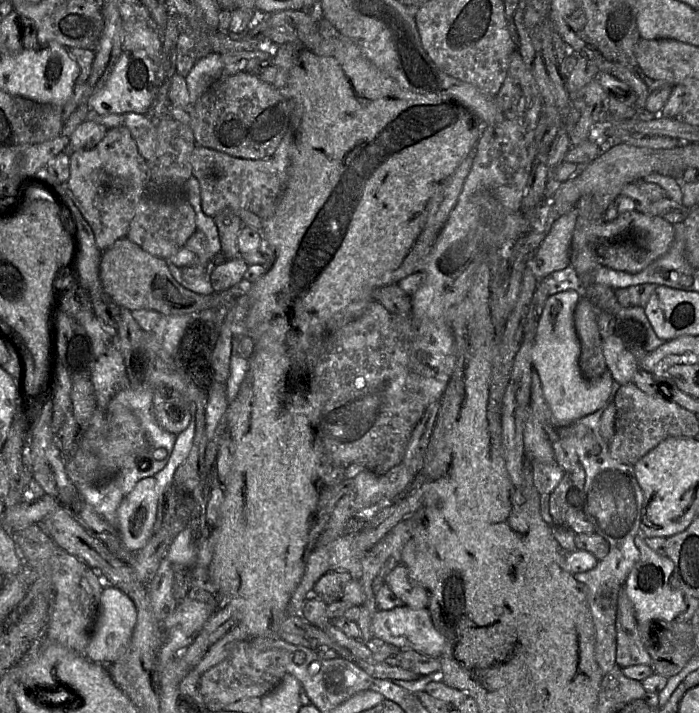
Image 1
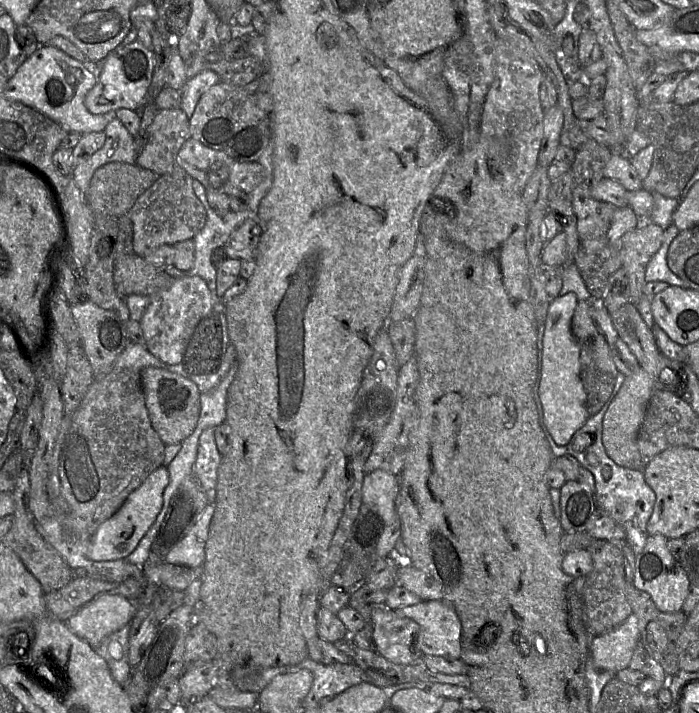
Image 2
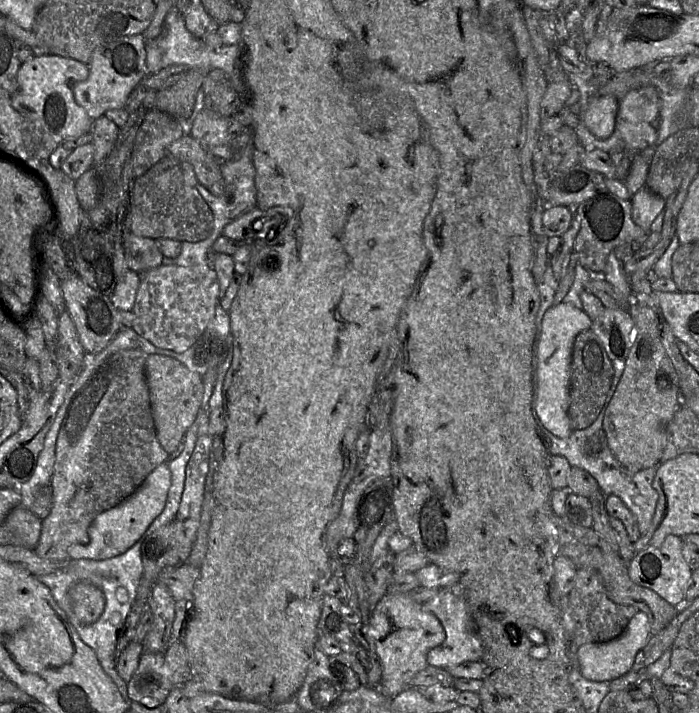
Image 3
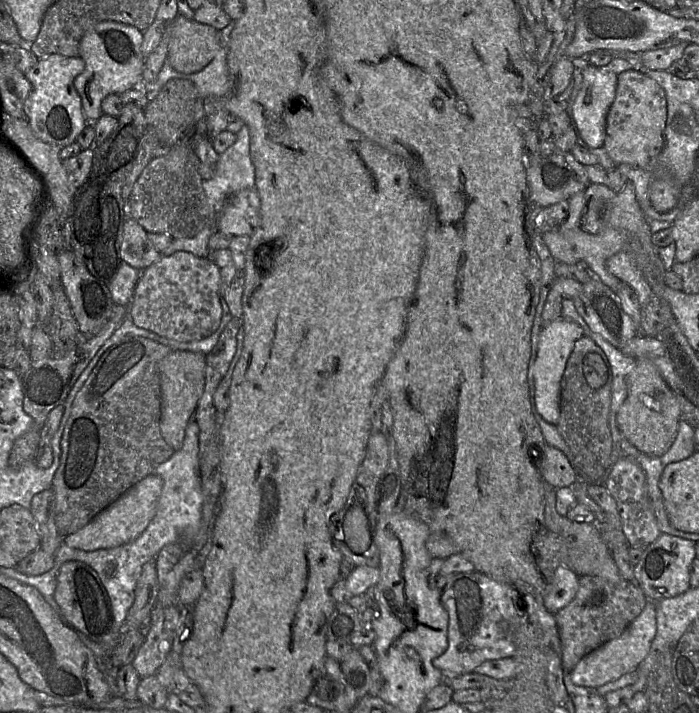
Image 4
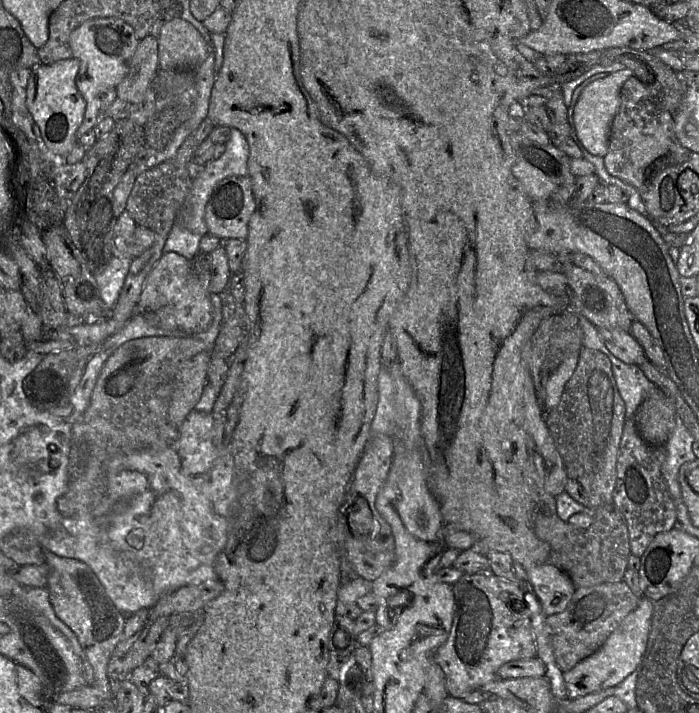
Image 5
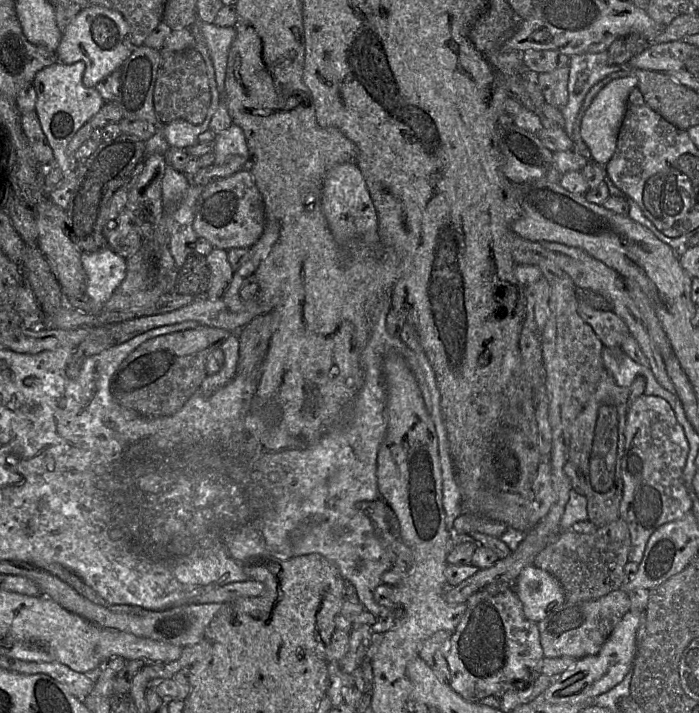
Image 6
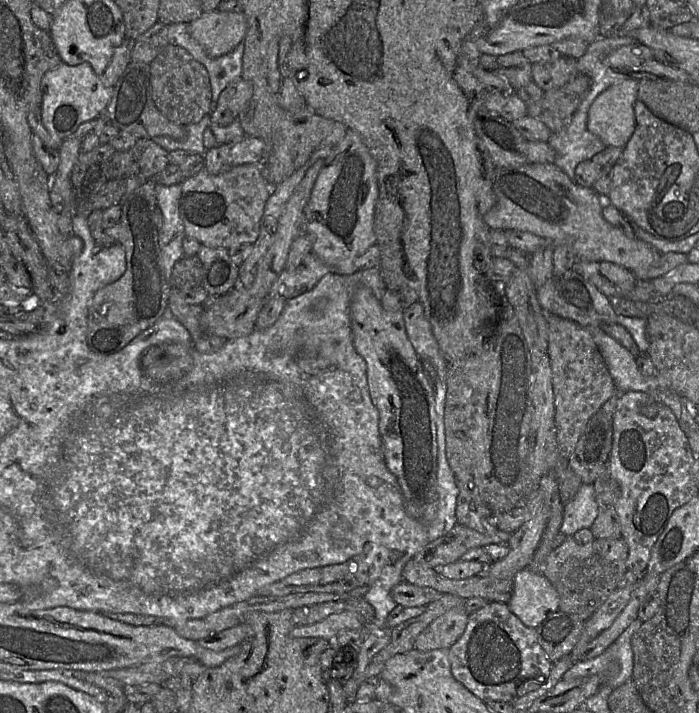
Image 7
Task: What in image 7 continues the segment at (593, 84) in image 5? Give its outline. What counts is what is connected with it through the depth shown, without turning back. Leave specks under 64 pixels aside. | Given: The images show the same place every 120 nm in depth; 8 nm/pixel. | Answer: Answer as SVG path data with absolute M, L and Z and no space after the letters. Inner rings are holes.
M638 80L618 81L604 90L589 109L587 128L608 146L624 148L636 127L634 104Z

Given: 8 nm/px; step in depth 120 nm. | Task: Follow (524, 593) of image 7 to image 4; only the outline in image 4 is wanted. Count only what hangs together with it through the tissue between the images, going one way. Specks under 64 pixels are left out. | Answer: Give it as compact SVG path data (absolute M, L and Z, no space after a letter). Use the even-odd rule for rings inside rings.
M559 564L554 571L551 583L542 593L546 609L555 614L567 606L577 593L578 580L577 574Z

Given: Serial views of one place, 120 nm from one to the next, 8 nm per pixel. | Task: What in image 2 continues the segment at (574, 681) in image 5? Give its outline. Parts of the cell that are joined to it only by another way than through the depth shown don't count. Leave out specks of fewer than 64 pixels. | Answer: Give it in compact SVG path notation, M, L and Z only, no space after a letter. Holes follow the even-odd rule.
M631 613L622 624L612 631L592 636L589 654L599 670L617 673L629 668L633 652L639 642L638 618Z

